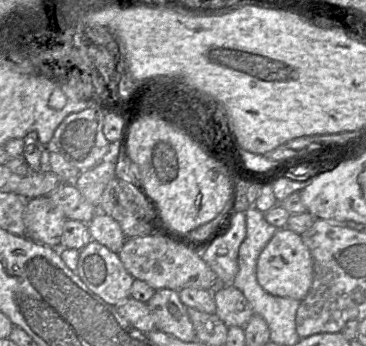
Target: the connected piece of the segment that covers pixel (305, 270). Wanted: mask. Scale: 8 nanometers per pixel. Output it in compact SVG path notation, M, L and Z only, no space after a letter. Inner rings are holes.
M278 228L257 259L256 277L267 293L302 301L310 290L314 271L310 251L301 236L289 229Z

